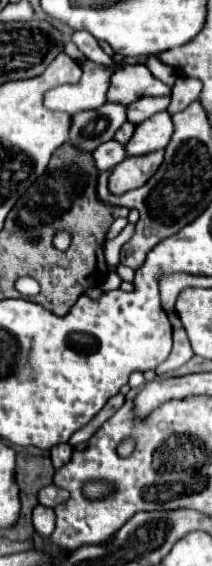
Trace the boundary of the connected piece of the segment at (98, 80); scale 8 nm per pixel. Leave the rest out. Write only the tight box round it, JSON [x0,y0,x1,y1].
[44,42,110,113]

